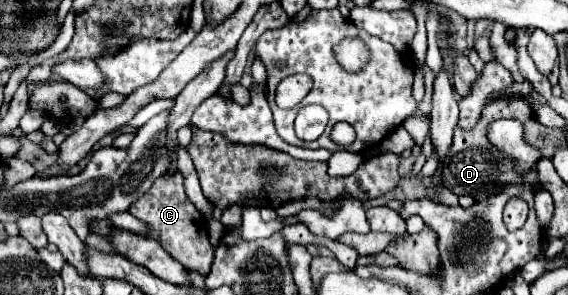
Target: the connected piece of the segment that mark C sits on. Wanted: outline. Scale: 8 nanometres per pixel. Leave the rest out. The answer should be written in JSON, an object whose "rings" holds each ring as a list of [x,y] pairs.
{"rings":[[[182,175],[174,177],[160,177],[154,181],[148,193],[144,193],[136,203],[130,213],[152,229],[154,237],[160,237],[162,247],[180,263],[184,263],[186,269],[196,269],[198,273],[206,275],[212,267],[214,261],[214,247],[208,241],[208,231],[206,231],[206,219],[202,213],[196,211],[196,207],[188,201],[184,187],[182,187]]]}

